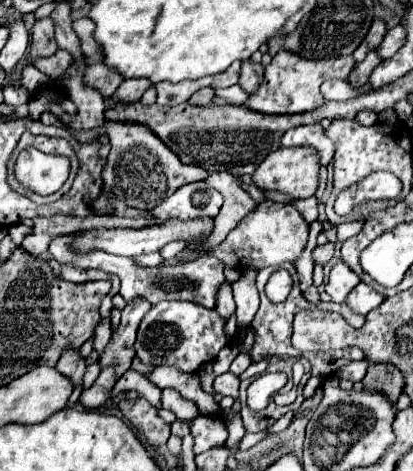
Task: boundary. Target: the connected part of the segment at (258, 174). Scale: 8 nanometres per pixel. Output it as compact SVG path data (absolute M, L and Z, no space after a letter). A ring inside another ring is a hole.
M279 148L271 152L253 172L251 182L261 190L277 190L283 194L291 194L293 198L309 198L317 192L317 176L319 176L319 158L313 148Z

